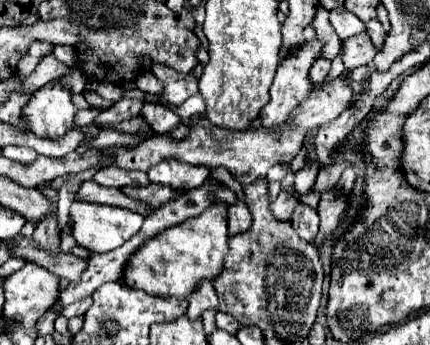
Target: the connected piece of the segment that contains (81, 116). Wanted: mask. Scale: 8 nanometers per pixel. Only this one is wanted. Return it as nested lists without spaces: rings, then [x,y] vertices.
[[[89,107],[89,109],[83,109],[83,111],[77,111],[77,117],[75,117],[75,125],[77,127],[83,127],[83,125],[89,125],[95,121],[95,115],[103,113],[103,107]]]

